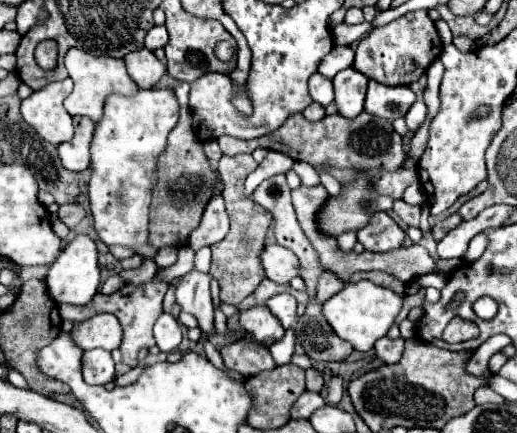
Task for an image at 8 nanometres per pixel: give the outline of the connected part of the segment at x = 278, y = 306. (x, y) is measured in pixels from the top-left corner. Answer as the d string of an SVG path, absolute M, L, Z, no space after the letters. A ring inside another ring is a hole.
M277 294L267 300L267 308L279 318L283 328L291 328L297 320L297 300L289 294Z

